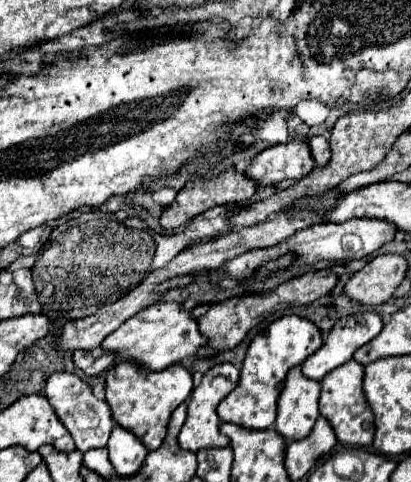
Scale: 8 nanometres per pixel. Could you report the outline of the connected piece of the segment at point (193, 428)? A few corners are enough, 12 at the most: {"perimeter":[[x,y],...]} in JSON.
{"perimeter":[[232,363],[204,373],[178,435],[196,453],[226,447],[216,407],[238,385]]}

